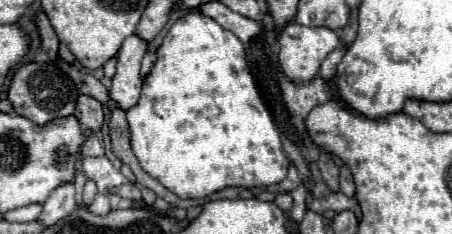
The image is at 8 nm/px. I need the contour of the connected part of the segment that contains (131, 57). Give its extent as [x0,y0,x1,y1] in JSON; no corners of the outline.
[108,35,148,111]

